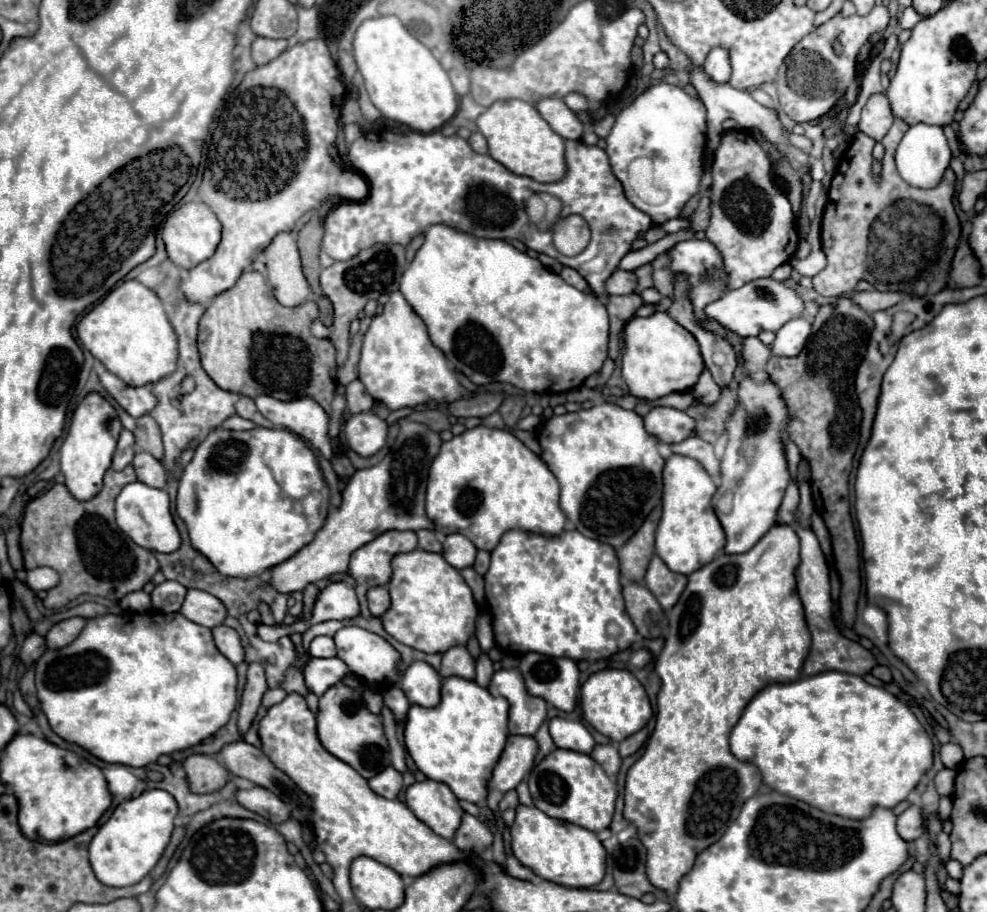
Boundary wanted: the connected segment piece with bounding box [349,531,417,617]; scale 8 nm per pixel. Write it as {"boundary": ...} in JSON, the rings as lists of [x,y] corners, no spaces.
{"boundary":[[[385,531],[361,549],[351,553],[349,575],[355,581],[355,591],[361,603],[361,615],[369,617],[367,591],[377,585],[387,585],[391,579],[391,559],[399,553],[417,549],[417,535],[413,531]]]}

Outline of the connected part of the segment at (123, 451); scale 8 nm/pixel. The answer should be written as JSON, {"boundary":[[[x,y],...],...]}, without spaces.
{"boundary":[[[123,429],[121,437],[119,437],[119,443],[117,443],[117,451],[115,451],[111,469],[115,469],[115,471],[125,469],[133,461],[133,455],[135,455],[135,451],[133,451],[133,433]]]}

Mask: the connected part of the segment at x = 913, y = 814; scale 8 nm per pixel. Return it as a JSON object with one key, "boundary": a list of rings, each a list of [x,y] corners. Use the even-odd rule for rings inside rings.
{"boundary":[[[911,805],[909,809],[905,809],[899,817],[897,817],[897,831],[905,841],[915,841],[923,835],[925,825],[923,825],[923,811],[915,805]]]}

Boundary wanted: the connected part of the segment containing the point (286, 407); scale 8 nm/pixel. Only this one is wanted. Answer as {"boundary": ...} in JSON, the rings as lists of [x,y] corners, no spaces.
{"boundary":[[[259,395],[255,399],[257,409],[273,425],[295,431],[297,435],[309,439],[315,449],[321,451],[325,459],[331,461],[331,437],[329,437],[329,415],[311,397],[301,397],[297,401],[277,401],[269,395]]]}

